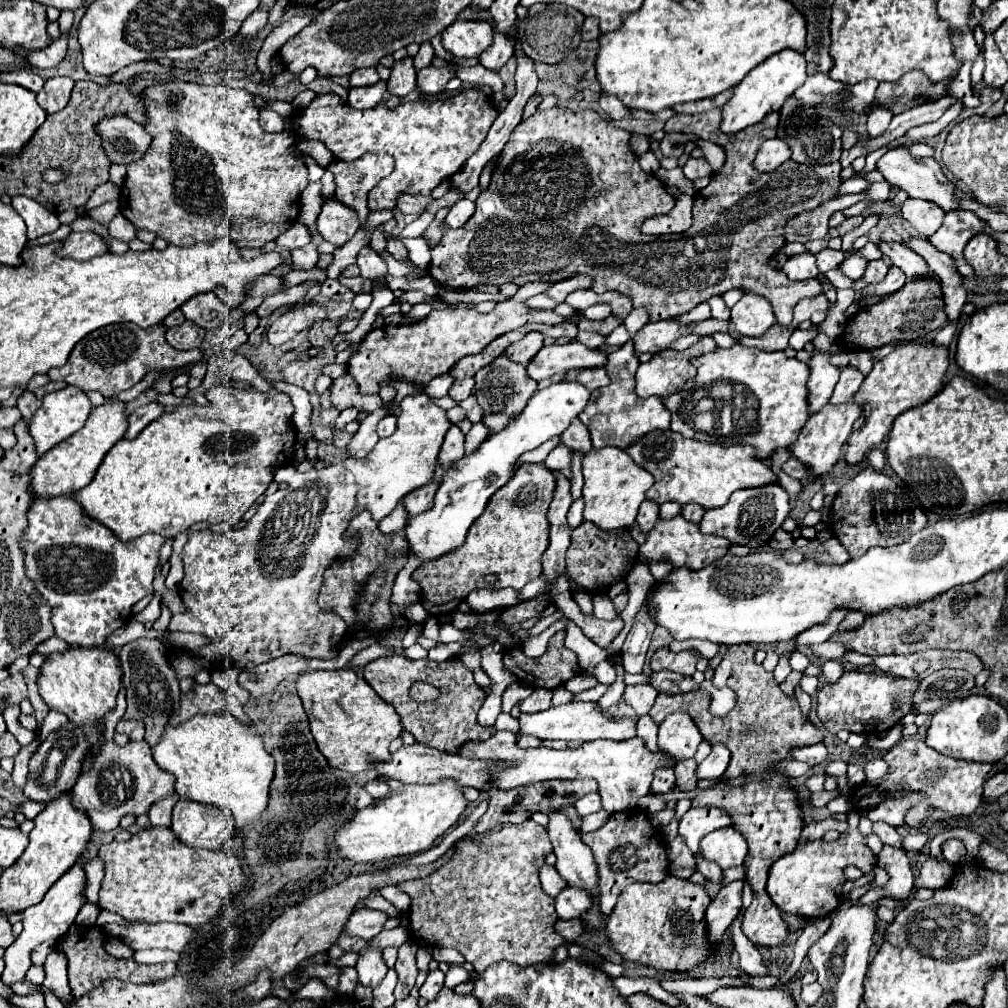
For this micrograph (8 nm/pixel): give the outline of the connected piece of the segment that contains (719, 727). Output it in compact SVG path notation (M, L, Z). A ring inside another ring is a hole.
M742 644L742 646L730 646L726 650L726 656L714 670L714 688L732 688L736 694L736 706L726 716L712 716L708 706L712 696L704 690L686 692L686 694L660 694L650 710L650 716L656 724L662 724L662 720L676 712L686 712L692 716L696 726L700 728L704 740L710 744L722 742L730 748L732 760L724 774L726 780L740 780L742 776L750 776L750 782L746 784L730 784L720 782L704 792L698 792L692 800L692 806L718 806L730 812L734 818L734 828L750 842L750 854L744 860L746 876L744 880L750 884L754 892L752 904L746 908L746 914L742 918L742 932L748 936L748 940L756 946L780 946L788 938L788 926L782 920L782 912L778 906L770 900L766 892L766 878L770 866L782 858L784 854L790 854L800 838L802 832L802 808L796 800L796 790L786 786L786 778L780 774L770 776L772 764L778 764L790 756L792 748L798 746L810 746L822 742L822 732L808 722L798 706L798 700L794 696L786 696L778 682L774 680L772 672L766 672L762 664L754 662L758 646L754 644Z

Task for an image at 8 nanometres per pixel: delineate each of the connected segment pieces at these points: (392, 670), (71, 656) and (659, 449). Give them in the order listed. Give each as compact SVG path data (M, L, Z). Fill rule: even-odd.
M394 654L394 656L386 656L386 658L378 658L378 660L374 660L374 662L370 662L368 666L364 666L364 680L376 690L376 694L384 700L384 702L388 702L388 704L392 704L394 708L396 708L396 712L400 714L400 718L402 718L402 726L404 726L404 730L408 730L414 738L416 738L416 742L422 742L422 744L426 744L426 746L432 746L432 748L440 748L442 752L458 752L466 742L470 742L470 740L488 740L490 736L492 736L492 728L484 728L484 726L480 726L476 720L470 720L470 716L476 716L478 714L478 708L482 706L482 702L484 702L484 698L486 698L486 694L482 692L482 688L474 682L474 678L472 678L472 672L458 660L458 658L448 658L446 662L432 662L432 660L408 660L408 658L404 658L404 656L400 656L400 654ZM430 698L436 698L432 704L420 704L420 702L428 702Z
M70 644L64 652L46 654L46 662L40 666L36 684L48 708L66 714L72 722L84 726L92 744L88 758L92 758L102 742L102 716L116 706L116 694L122 686L122 670L116 654L108 648L82 648Z
M652 430L626 448L626 454L630 454L630 458L638 466L648 470L656 478L654 486L646 492L648 500L654 500L656 504L668 500L678 504L696 502L704 508L724 506L730 494L738 488L762 486L776 480L774 472L762 460L754 458L752 452L752 446L736 444L726 448L720 444L684 438L682 434L670 430Z

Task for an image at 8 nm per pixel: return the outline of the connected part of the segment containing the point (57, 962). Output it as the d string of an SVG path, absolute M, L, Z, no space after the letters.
M54 949L48 954L44 968L46 968L44 986L62 1000L70 1000L72 995L70 986L68 986L68 978L66 978L66 956L59 950Z

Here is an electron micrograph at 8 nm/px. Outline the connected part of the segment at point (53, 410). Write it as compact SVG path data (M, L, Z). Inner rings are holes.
M66 386L66 388L58 390L58 392L46 394L42 398L42 408L34 414L32 420L28 420L28 430L30 430L30 436L36 442L38 456L42 456L44 452L48 452L58 442L70 438L74 432L78 432L84 426L90 410L92 410L92 402L88 400L86 392L80 390L78 386Z

